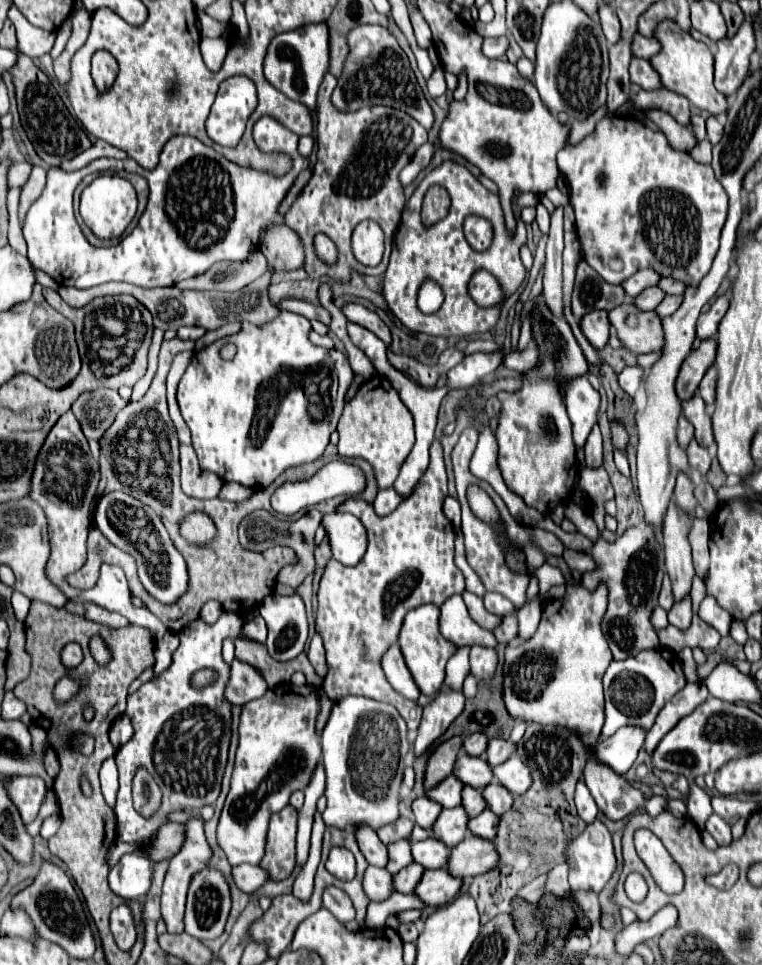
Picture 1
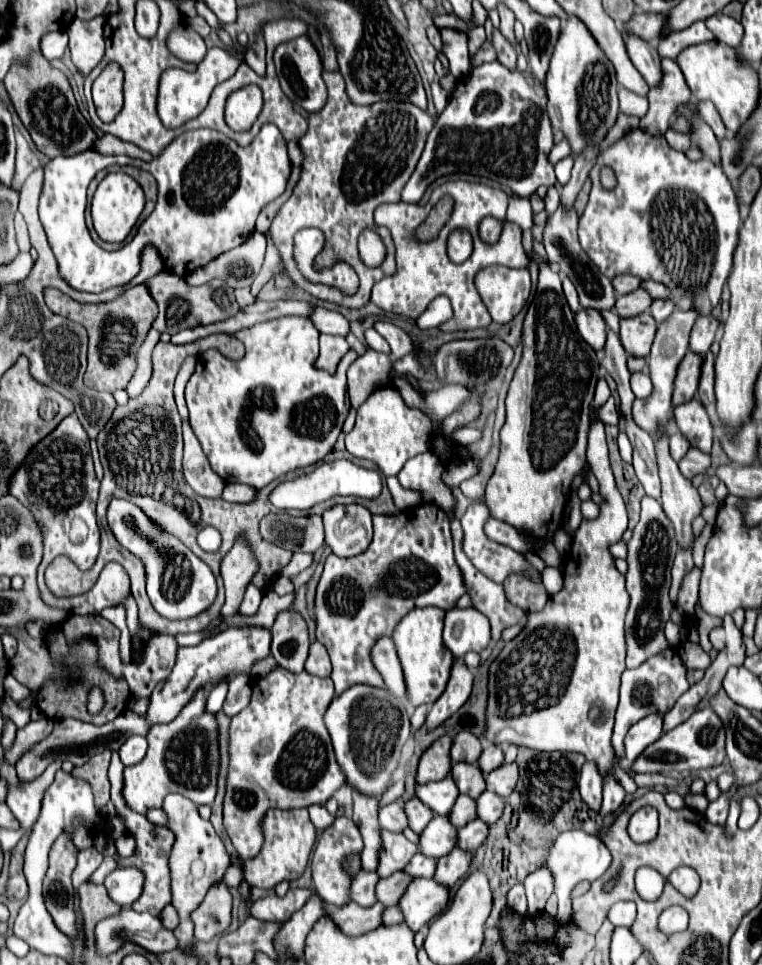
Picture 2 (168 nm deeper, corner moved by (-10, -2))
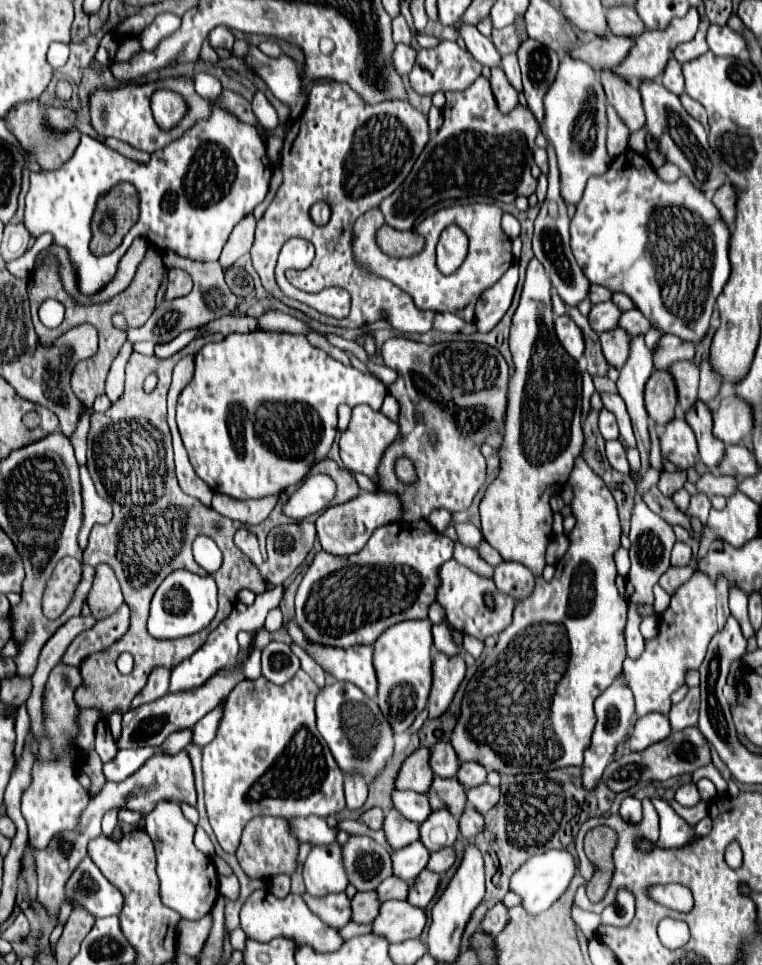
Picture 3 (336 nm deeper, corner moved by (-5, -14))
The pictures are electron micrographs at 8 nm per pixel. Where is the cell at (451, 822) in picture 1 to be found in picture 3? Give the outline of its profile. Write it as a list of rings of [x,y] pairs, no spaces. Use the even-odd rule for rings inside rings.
[[[421,841],[411,843],[409,847],[403,847],[401,851],[395,851],[393,853],[395,875],[411,883],[425,869],[425,863],[429,863],[429,855],[431,855],[429,849]]]

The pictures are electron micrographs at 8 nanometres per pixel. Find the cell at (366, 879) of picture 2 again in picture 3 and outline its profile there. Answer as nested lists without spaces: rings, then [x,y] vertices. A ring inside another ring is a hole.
[[[305,893],[303,899],[307,901],[309,909],[317,913],[321,919],[325,919],[325,923],[331,927],[345,927],[351,921],[351,907],[349,907],[351,899],[345,893],[327,895],[323,899]]]

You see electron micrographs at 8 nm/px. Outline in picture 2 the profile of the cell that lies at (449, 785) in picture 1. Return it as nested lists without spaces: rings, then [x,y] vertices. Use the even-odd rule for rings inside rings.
[[[448,775],[446,779],[436,783],[416,785],[416,797],[436,815],[448,815],[450,807],[454,805],[454,799],[458,797],[458,789],[454,787],[454,779],[450,779]]]

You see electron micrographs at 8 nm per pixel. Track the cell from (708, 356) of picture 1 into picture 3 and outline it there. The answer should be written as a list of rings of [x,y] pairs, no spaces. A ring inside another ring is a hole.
[[[655,371],[649,377],[645,387],[645,407],[649,419],[653,419],[659,427],[675,417],[677,385],[673,383],[673,375],[669,375],[669,371]]]

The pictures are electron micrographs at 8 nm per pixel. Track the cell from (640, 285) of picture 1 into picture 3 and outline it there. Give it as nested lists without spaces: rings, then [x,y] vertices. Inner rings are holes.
[[[591,285],[591,291],[589,291],[589,299],[591,299],[591,303],[605,303],[605,301],[611,301],[611,291],[609,289],[605,289],[605,287],[601,287],[601,285]]]

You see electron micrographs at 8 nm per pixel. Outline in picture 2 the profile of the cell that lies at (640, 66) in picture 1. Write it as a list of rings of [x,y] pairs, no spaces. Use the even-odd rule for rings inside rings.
[[[662,59],[662,71],[664,71],[662,85],[650,89],[648,93],[650,109],[640,119],[638,125],[642,131],[654,137],[662,137],[670,125],[670,117],[676,113],[676,107],[680,103],[690,101],[690,89],[684,81],[678,63],[674,59]]]

